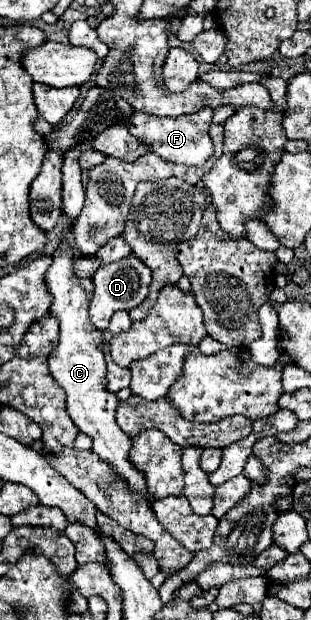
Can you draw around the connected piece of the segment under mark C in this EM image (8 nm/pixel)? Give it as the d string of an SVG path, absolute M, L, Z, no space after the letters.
M61 244L61 248L55 250L53 254L53 264L49 266L45 280L47 288L53 294L53 304L51 304L51 314L59 320L59 344L55 352L49 354L49 368L55 378L55 382L65 390L67 394L67 414L75 422L75 426L91 436L93 448L99 456L99 460L107 462L115 474L129 486L131 492L143 496L145 500L153 502L149 490L147 490L147 478L145 474L135 468L129 460L131 452L131 438L119 428L115 420L115 412L119 406L119 398L115 392L109 392L105 388L105 356L103 356L103 334L91 324L87 308L91 302L91 292L93 292L93 282L77 278L73 274L73 248L67 244Z

